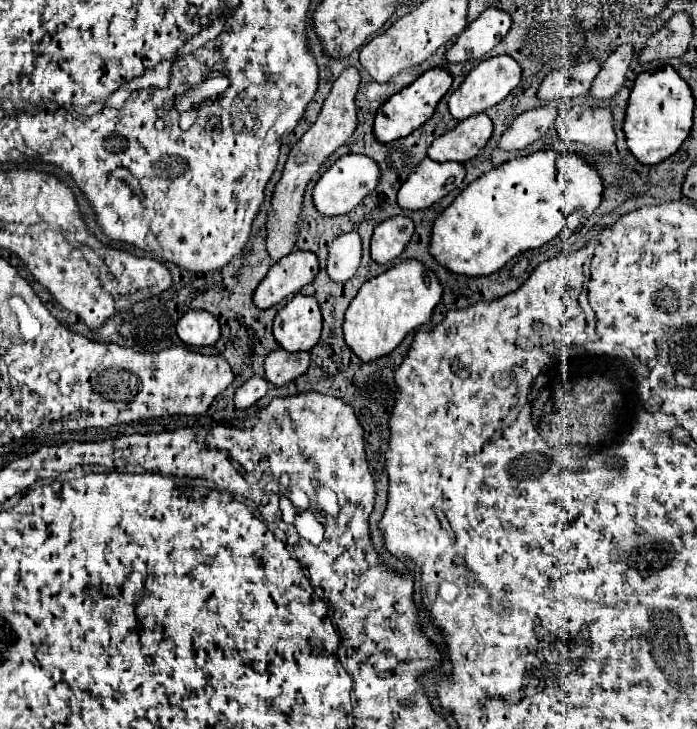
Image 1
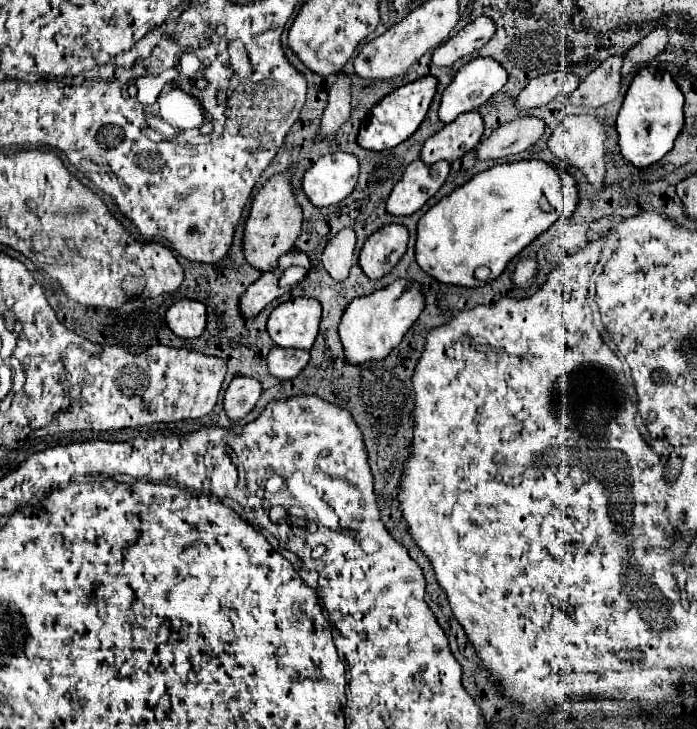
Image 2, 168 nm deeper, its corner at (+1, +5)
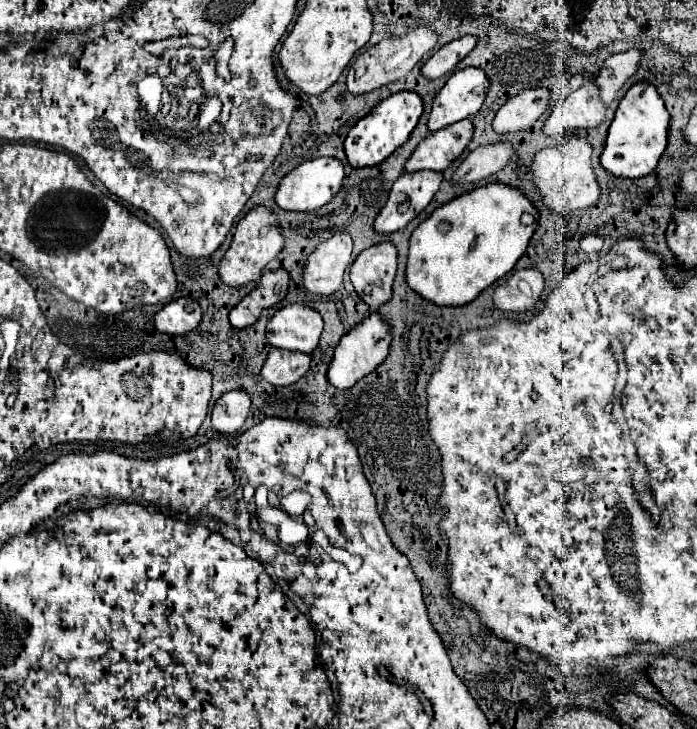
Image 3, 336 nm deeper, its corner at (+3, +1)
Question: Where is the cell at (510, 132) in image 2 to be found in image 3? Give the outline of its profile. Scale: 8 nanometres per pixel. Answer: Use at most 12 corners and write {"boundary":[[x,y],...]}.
{"boundary":[[505,142],[475,148],[453,172],[453,184],[481,182],[505,168]]}

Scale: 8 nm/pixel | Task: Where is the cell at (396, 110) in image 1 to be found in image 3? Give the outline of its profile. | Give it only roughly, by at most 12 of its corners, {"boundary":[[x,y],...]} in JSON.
{"boundary":[[415,92],[385,98],[343,142],[353,168],[381,164],[419,122]]}

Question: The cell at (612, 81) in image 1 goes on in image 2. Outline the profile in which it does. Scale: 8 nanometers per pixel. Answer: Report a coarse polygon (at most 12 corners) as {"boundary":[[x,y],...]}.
{"boundary":[[609,56],[581,80],[569,102],[599,108],[621,88],[623,56]]}

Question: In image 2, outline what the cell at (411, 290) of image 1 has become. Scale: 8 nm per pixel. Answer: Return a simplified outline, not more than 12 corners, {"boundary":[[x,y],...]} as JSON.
{"boundary":[[399,278],[351,300],[339,324],[349,364],[383,360],[425,308]]}

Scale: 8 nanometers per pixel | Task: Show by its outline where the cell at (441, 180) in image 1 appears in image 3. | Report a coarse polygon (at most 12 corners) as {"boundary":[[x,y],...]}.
{"boundary":[[441,172],[403,174],[373,222],[405,228],[433,200]]}

